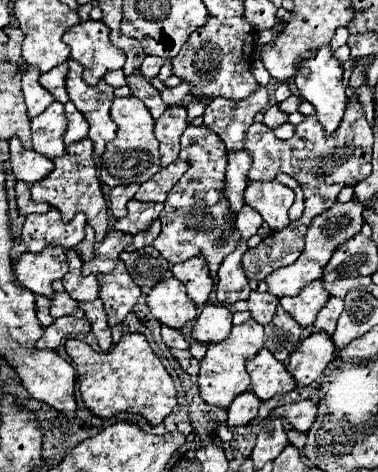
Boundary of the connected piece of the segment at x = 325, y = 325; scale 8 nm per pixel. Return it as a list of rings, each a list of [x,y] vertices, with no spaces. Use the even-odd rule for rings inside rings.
[[[330,298],[328,304],[324,306],[324,310],[320,310],[316,322],[314,322],[314,332],[326,332],[328,336],[332,336],[334,328],[336,328],[336,320],[342,314],[344,308],[344,300],[342,298]]]

